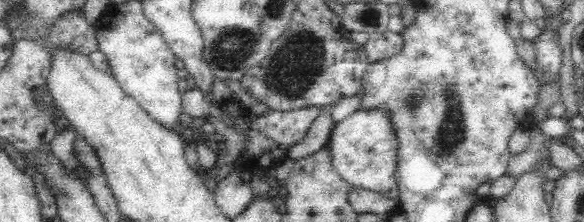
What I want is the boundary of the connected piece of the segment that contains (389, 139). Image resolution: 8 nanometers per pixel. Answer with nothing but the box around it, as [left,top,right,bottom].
[327,109,398,198]

